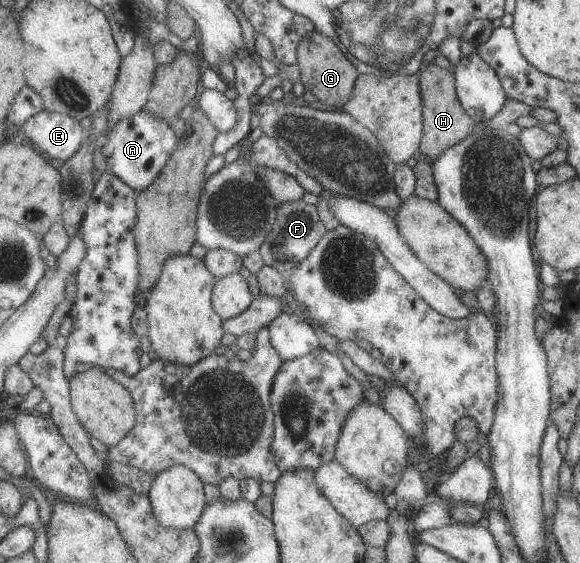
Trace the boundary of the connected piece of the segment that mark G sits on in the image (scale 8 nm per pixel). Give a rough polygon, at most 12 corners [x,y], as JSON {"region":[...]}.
{"region":[[316,30],[298,52],[301,82],[323,104],[349,103],[358,73]]}

